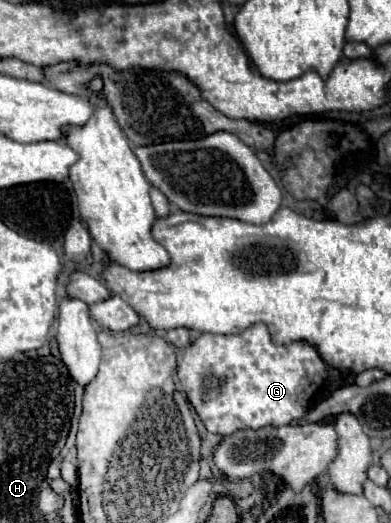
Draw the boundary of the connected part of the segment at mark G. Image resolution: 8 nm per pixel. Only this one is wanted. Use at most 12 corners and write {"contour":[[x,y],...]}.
{"contour":[[265,324],[201,334],[179,364],[205,428],[299,420],[327,378]]}

